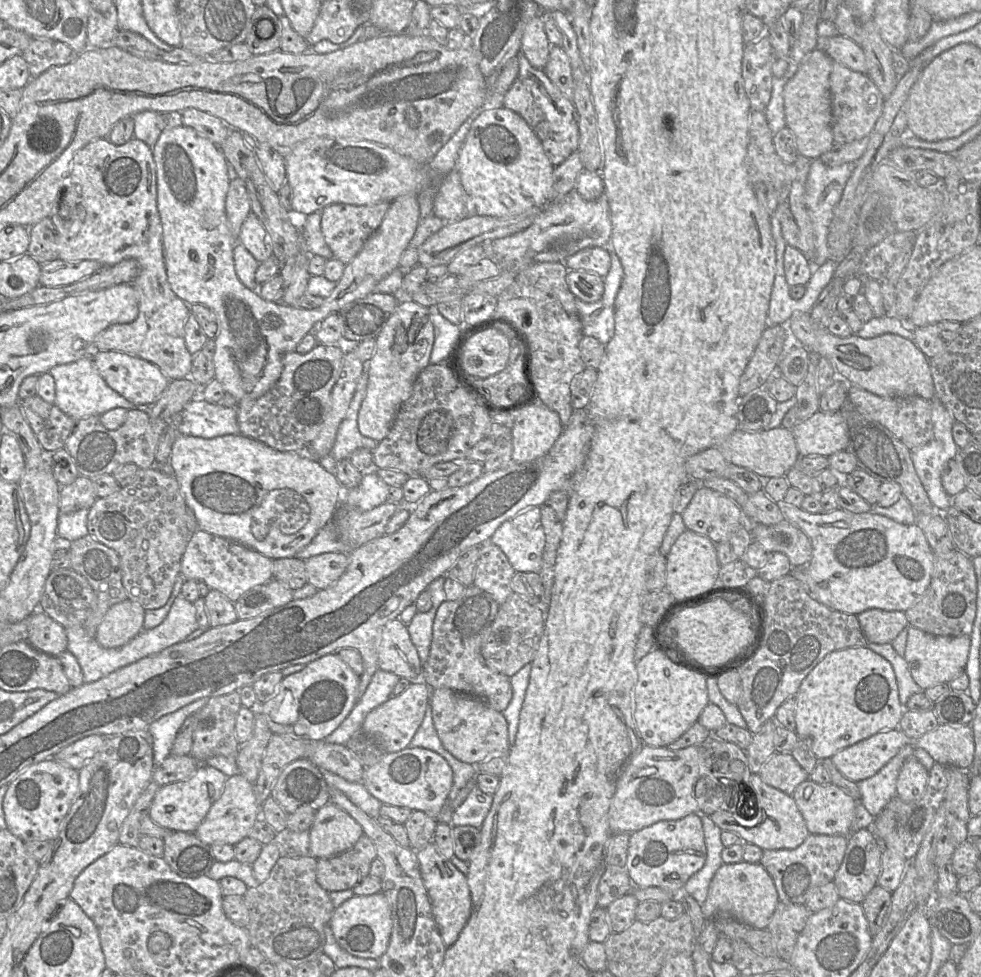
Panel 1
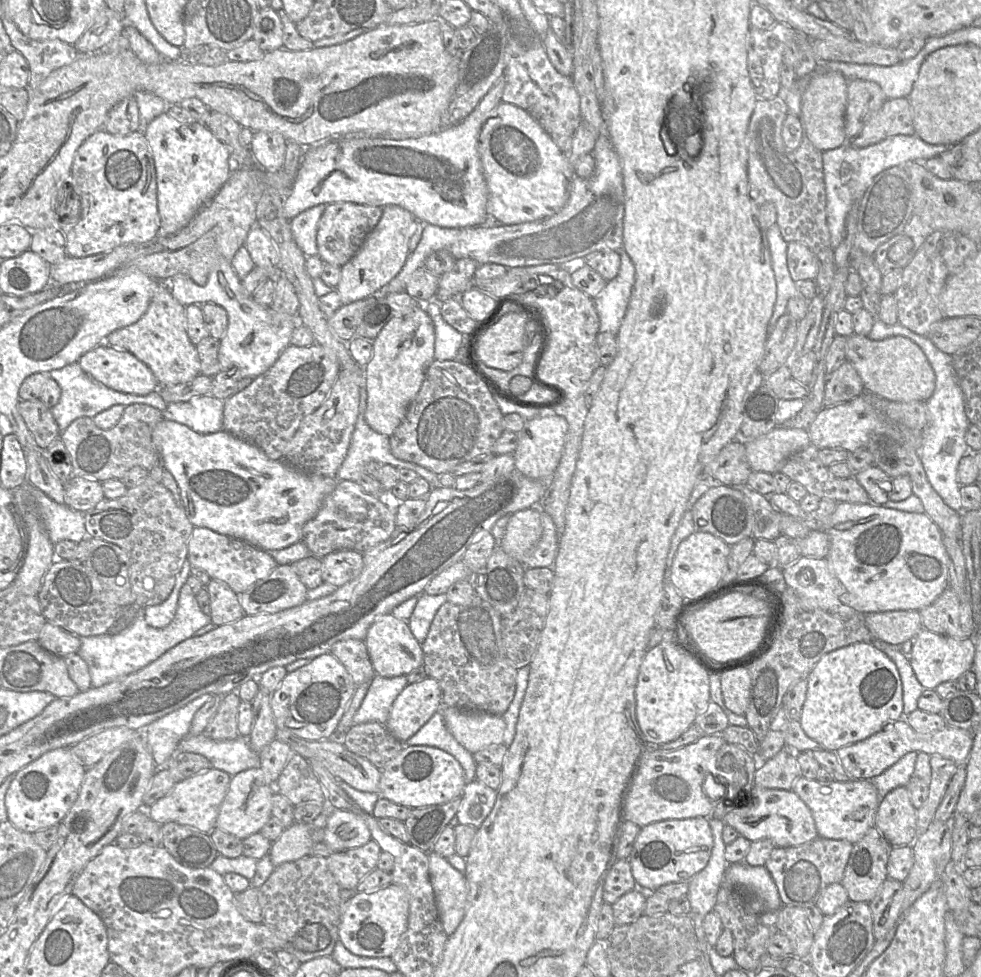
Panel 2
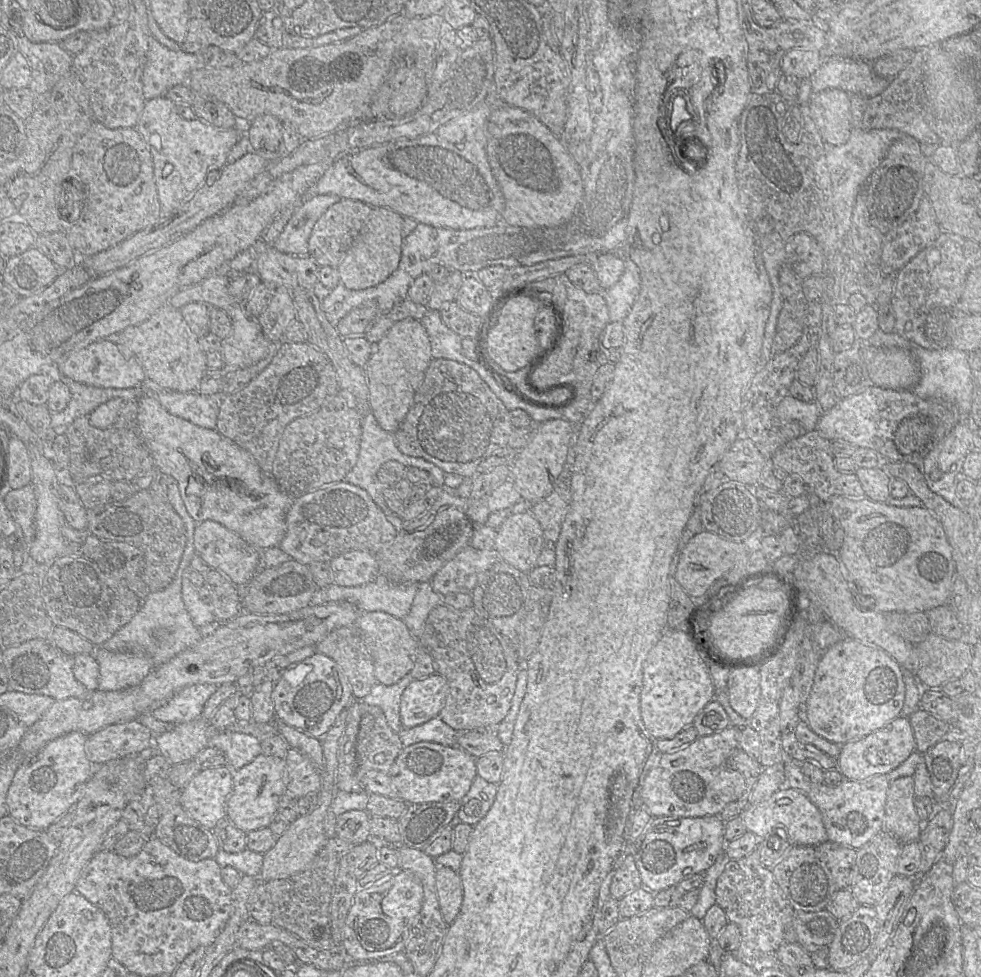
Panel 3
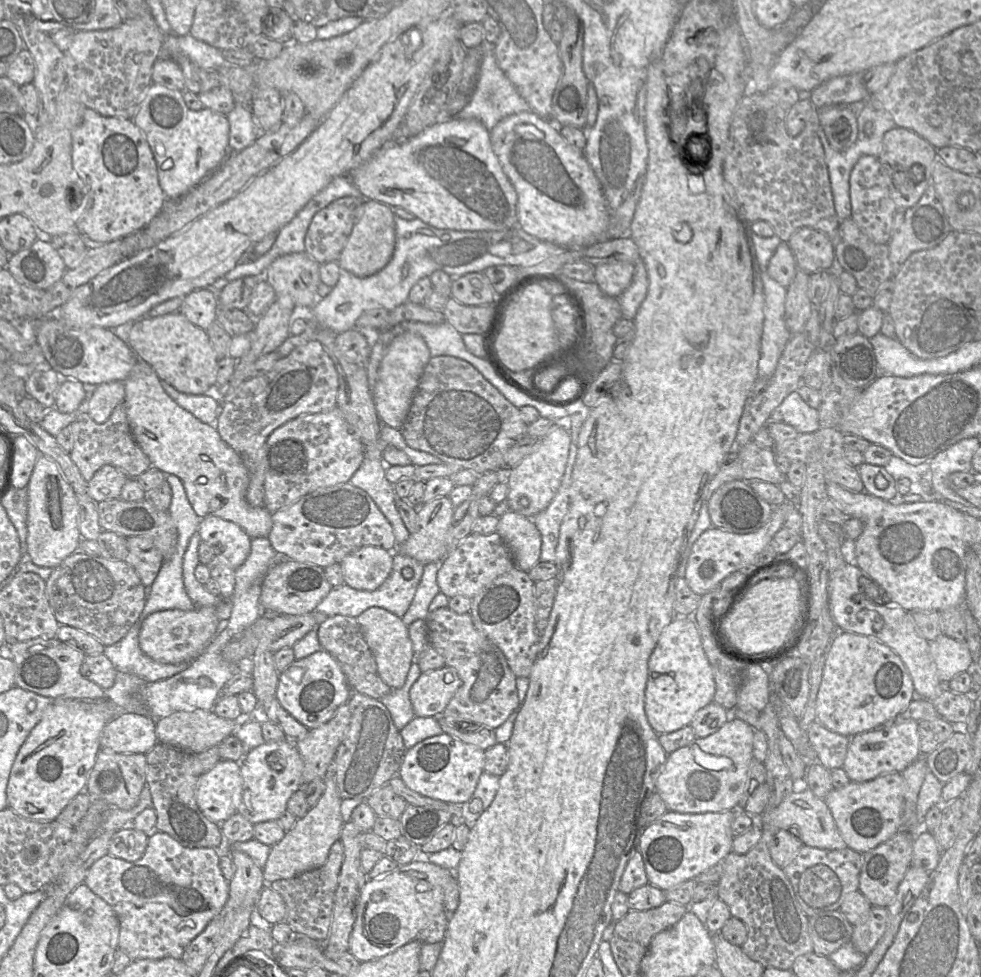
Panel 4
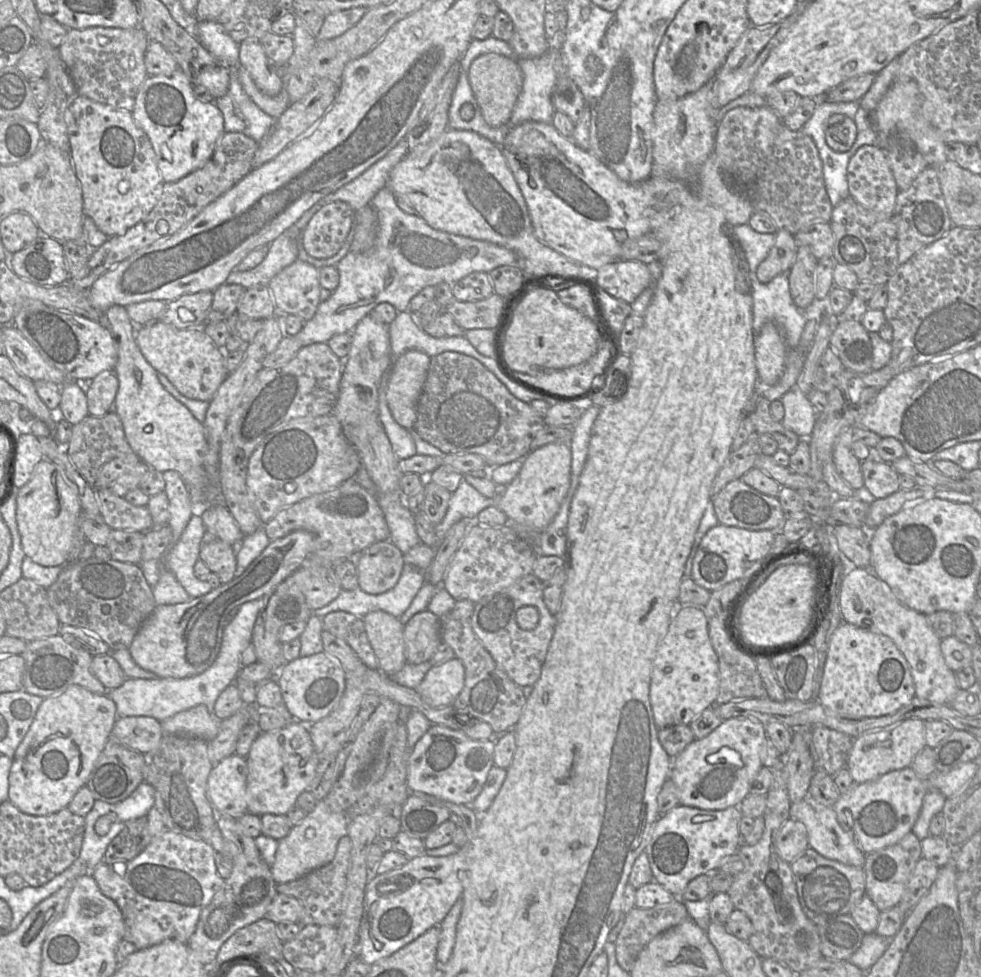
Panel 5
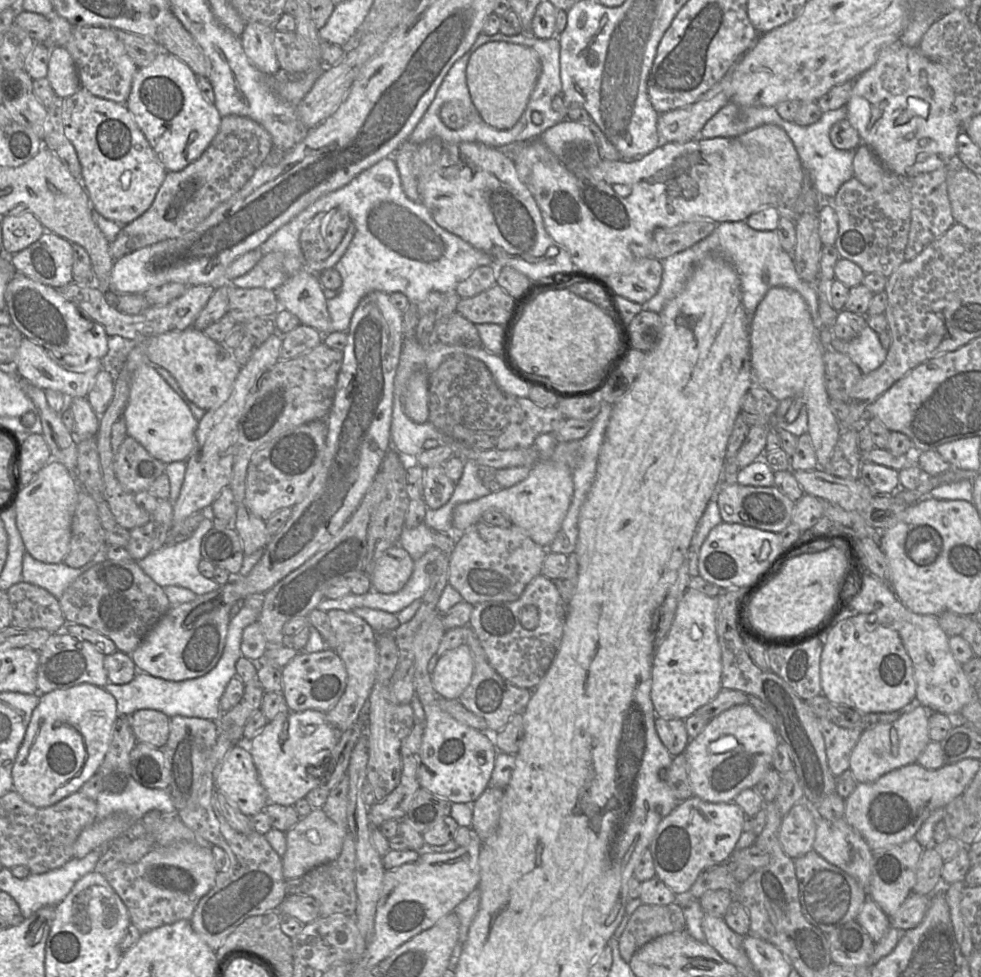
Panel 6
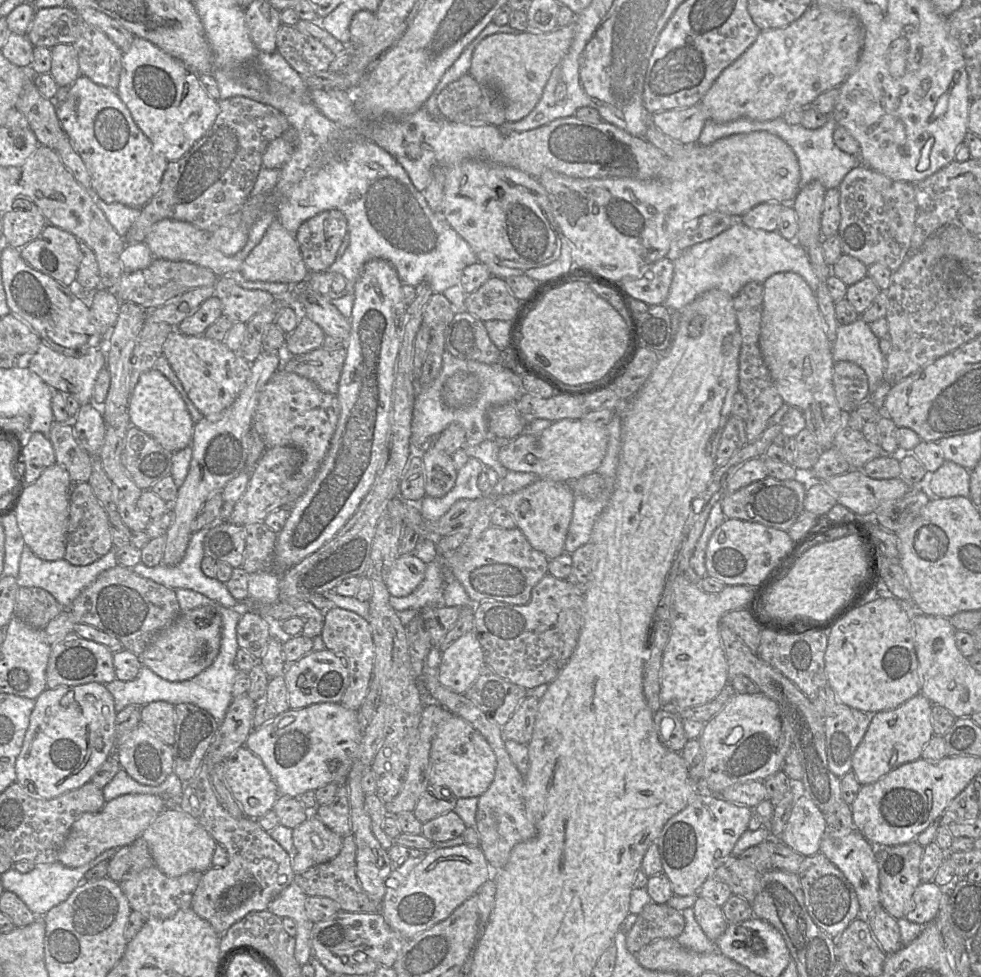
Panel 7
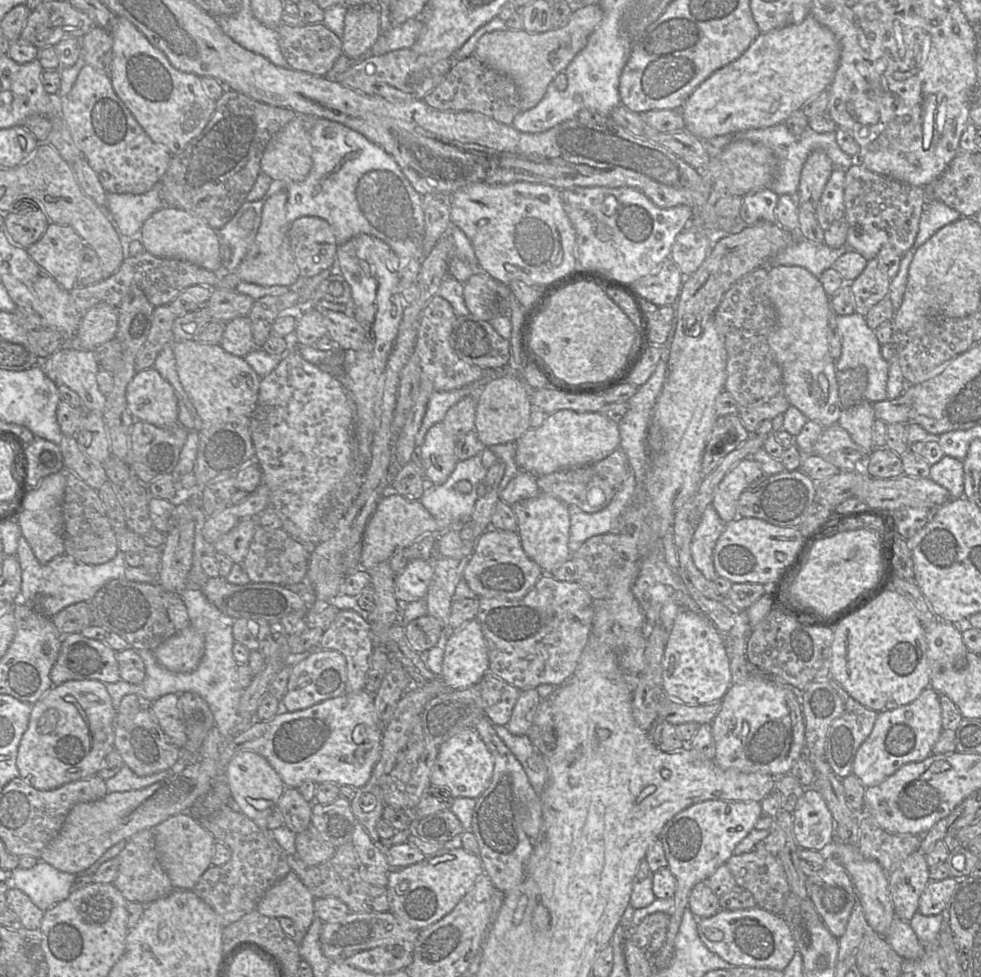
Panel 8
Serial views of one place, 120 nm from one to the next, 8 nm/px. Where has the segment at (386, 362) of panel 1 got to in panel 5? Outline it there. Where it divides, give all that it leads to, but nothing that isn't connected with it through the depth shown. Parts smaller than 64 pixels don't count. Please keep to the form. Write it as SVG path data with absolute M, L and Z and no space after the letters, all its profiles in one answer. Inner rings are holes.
M418 350L402 354L394 365L386 390L392 417L403 428L414 428L417 403L425 382L430 357Z

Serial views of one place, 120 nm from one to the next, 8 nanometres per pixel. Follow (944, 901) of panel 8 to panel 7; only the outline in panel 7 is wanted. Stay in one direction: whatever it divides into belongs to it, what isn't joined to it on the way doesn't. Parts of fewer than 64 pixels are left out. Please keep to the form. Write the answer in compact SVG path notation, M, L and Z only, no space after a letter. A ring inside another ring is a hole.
M933 881L921 882L914 891L912 907L905 918L920 925L935 921L944 891Z

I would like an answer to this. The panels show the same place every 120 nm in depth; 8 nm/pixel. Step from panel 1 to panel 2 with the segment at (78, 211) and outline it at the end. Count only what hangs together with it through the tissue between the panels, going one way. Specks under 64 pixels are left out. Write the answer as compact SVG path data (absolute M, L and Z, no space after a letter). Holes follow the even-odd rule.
M102 129L90 136L75 154L71 175L55 192L55 213L58 228L65 236L69 257L84 258L110 252L123 245L144 245L153 241L160 233L156 170L143 132L114 136ZM169 283L158 284L147 311L137 322L113 331L104 342L136 356L149 367L160 386L188 382L201 370L196 345L188 337L185 306L172 296Z

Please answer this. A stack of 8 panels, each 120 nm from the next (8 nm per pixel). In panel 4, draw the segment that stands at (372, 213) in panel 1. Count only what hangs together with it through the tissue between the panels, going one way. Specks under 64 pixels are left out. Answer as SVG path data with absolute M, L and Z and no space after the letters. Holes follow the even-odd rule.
M343 197L318 211L307 229L304 252L318 264L337 262L360 215L364 200Z

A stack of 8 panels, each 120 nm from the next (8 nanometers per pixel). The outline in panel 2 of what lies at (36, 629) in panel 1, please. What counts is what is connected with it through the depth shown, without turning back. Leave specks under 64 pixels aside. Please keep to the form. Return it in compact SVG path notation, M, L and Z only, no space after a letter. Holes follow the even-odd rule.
M46 622L38 637L40 645L60 657L77 653L81 646L81 637L60 626Z

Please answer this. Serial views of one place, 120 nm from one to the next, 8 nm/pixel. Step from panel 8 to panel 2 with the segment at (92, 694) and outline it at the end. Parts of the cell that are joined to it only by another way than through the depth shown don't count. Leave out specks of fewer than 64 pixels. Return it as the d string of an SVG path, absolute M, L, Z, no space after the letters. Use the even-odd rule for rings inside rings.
M70 747L46 752L14 775L5 797L8 820L31 834L59 825L78 798L86 770Z

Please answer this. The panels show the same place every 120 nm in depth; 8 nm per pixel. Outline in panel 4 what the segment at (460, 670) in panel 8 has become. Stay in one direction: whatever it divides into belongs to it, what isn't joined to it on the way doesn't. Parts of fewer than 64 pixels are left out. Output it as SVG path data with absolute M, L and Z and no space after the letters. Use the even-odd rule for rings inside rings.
M447 665L422 673L409 692L415 716L443 716L442 713L460 685L457 671Z

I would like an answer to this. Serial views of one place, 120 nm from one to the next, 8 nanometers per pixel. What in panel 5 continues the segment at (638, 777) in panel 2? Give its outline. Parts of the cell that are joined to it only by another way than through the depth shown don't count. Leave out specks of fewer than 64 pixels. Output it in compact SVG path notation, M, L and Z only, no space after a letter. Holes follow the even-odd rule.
M737 716L725 719L707 736L694 739L673 758L669 778L678 789L679 804L705 810L722 810L738 806L749 793L749 788L759 769L763 766L763 749L767 734L765 725L755 718Z

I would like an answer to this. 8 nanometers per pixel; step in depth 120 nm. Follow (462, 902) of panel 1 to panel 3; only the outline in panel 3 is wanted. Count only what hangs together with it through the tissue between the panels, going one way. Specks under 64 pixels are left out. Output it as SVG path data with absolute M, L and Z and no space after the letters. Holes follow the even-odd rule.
M436 865L436 889L444 921L450 925L460 912L463 887L458 872Z

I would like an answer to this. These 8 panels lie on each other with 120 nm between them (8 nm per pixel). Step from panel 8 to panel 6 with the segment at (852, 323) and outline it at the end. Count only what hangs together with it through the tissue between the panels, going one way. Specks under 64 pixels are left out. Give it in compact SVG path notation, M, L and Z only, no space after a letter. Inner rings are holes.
M866 325L856 338L849 341L833 337L831 349L848 355L863 374L879 368L888 353L879 340L879 334L869 325Z

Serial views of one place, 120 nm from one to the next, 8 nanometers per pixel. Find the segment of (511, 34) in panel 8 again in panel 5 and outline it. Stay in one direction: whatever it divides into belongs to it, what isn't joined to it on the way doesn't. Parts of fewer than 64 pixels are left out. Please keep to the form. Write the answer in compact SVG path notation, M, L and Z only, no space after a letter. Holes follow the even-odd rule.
M497 53L482 54L471 63L468 78L485 122L494 128L507 123L523 84L523 73L518 59Z

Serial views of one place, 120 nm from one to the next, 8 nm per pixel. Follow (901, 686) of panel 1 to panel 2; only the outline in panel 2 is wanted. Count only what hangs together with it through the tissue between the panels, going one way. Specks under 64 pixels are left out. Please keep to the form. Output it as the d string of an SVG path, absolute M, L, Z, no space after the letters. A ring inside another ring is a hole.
M874 639L871 643L882 650L896 664L902 683L903 715L909 715L918 709L917 702L924 690L912 669L909 656L903 654L899 646Z

